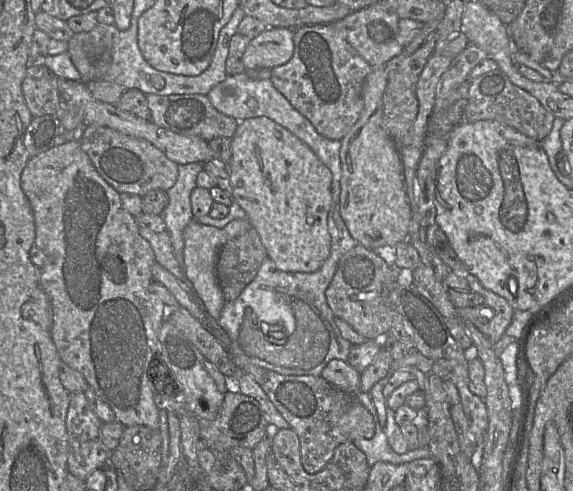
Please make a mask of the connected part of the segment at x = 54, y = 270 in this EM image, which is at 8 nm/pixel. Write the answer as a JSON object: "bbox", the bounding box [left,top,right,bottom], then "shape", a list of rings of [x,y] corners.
{"bbox":[20,140,169,429],"shape":[[[70,140],[31,157],[21,173],[20,184],[34,215],[36,231],[34,245],[48,257],[48,264],[38,268],[39,286],[47,294],[52,306],[53,322],[50,332],[62,362],[82,374],[96,395],[114,412],[115,421],[125,427],[143,425],[159,429],[159,409],[154,402],[155,391],[148,377],[148,366],[152,358],[159,354],[158,334],[169,307],[148,289],[153,281],[151,269],[156,261],[151,245],[139,234],[136,217],[122,207],[120,194],[98,174],[77,140]]]}

